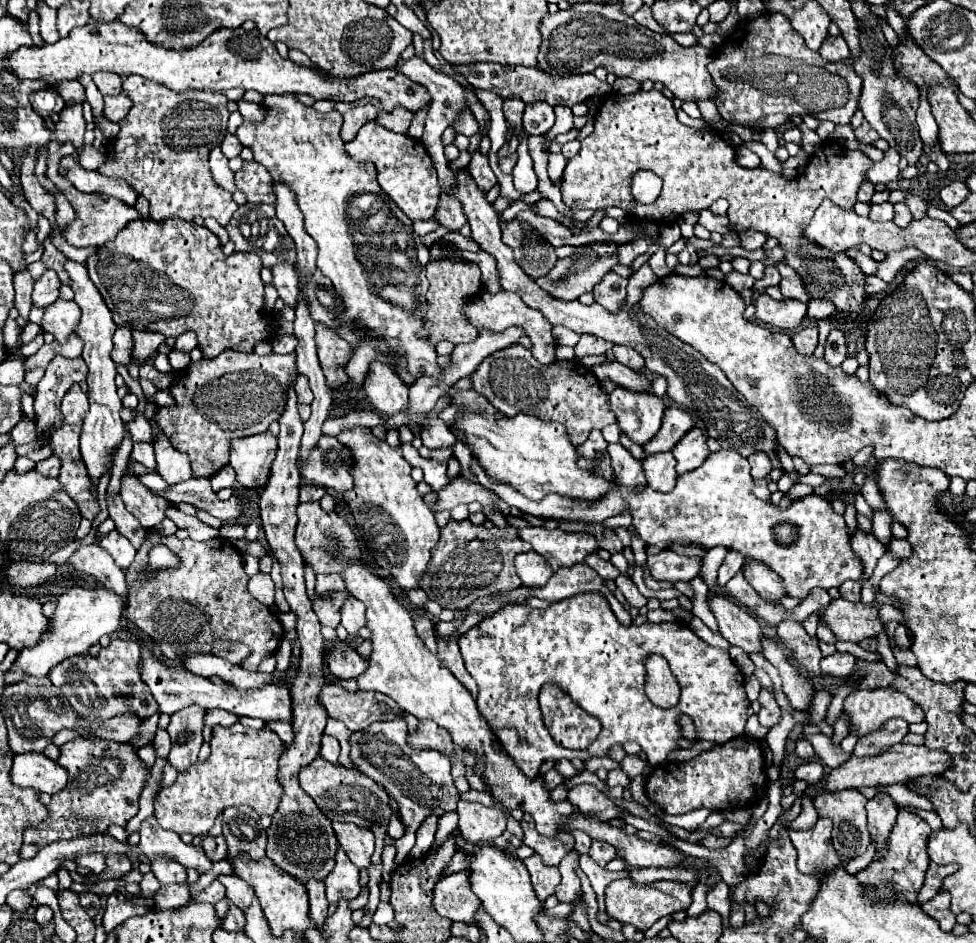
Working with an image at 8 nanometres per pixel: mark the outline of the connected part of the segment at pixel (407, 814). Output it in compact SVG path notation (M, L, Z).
M394 719L386 723L374 723L366 731L352 733L352 761L380 783L388 795L392 795L400 803L400 819L406 825L406 833L414 835L416 829L428 815L442 817L448 811L456 811L456 803L460 801L460 791L454 787L448 757L440 751L420 751L406 743L406 723L404 719Z

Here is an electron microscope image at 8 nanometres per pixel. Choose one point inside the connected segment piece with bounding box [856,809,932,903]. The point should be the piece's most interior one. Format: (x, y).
(901, 870)

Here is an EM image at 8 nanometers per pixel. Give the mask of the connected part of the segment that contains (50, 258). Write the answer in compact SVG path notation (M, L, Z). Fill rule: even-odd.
M46 239L44 241L44 255L42 255L42 261L46 263L46 267L48 269L54 269L56 273L58 273L58 277L60 277L60 281L64 283L64 285L70 285L70 277L66 275L66 271L64 271L64 263L66 263L66 257L56 249L56 247L52 247L52 243L50 243L50 239Z

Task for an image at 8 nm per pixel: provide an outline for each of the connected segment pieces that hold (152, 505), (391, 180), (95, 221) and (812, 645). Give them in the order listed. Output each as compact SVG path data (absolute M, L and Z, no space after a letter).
M130 469L122 477L120 497L124 499L126 509L140 521L140 525L144 529L154 527L156 523L160 523L166 517L164 511L168 507L168 501L150 493L148 487L144 487Z
M366 123L354 141L346 143L346 153L354 159L354 161L370 161L376 165L378 169L378 183L382 187L382 191L386 195L390 195L396 205L412 219L412 221L420 221L420 219L432 219L434 207L438 203L438 195L440 195L440 187L438 187L438 179L436 179L436 169L434 163L426 151L426 147L422 147L420 141L408 137L408 135L400 135L400 133L392 133L388 129L384 129L378 123Z
M50 141L50 143L46 143L46 151L48 151L48 157L46 157L46 177L50 177L54 187L62 195L66 195L66 199L70 201L70 205L76 211L76 219L68 227L64 227L64 231L62 231L62 237L70 245L74 245L74 247L102 247L106 241L114 239L118 235L118 231L122 231L130 221L140 219L140 213L134 207L128 207L126 203L120 203L118 199L106 199L104 201L98 193L86 195L86 193L78 191L76 187L72 187L72 183L68 179L64 179L64 175L60 173L60 159L64 159L66 155L70 155L70 157L78 155L76 149L72 147L72 143Z
M782 621L778 625L778 639L782 641L784 647L792 649L794 661L798 661L796 665L806 669L812 675L820 675L820 647L818 647L818 637L810 637L802 623L796 621Z

